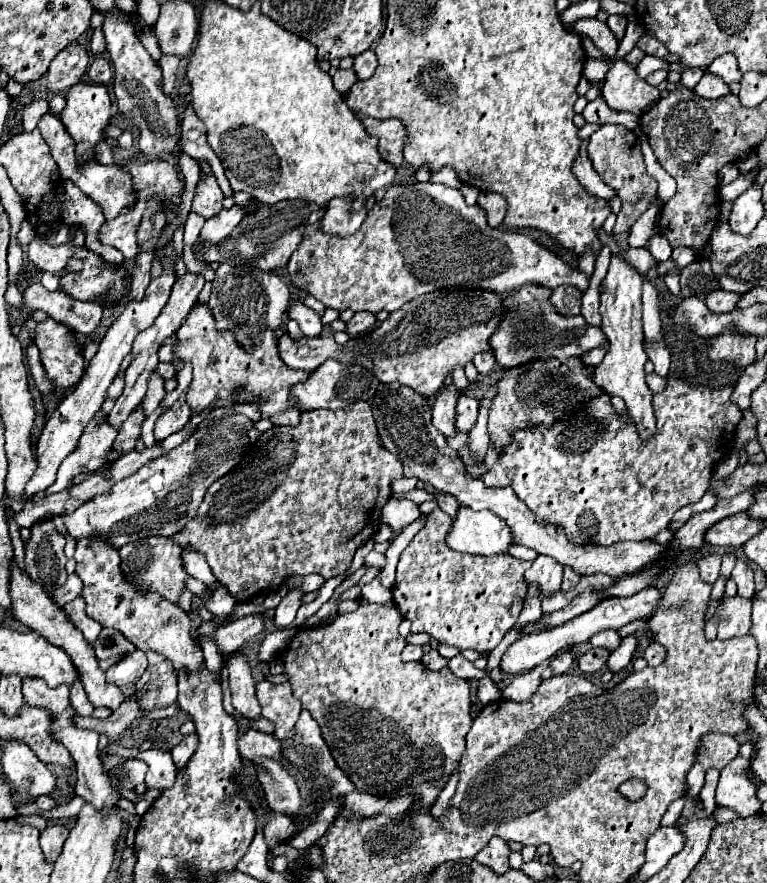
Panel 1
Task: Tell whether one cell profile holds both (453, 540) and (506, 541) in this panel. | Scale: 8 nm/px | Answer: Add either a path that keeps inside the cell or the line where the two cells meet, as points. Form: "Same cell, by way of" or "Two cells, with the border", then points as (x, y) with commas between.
Same cell, by way of (480, 538)

